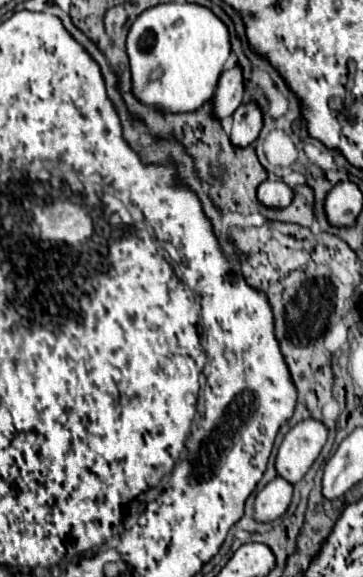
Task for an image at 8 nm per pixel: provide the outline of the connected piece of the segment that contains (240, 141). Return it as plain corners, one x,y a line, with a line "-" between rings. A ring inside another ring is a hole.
242,103
234,111
234,123
230,129
230,143
234,147
248,147
258,139
262,129
262,113
254,103

